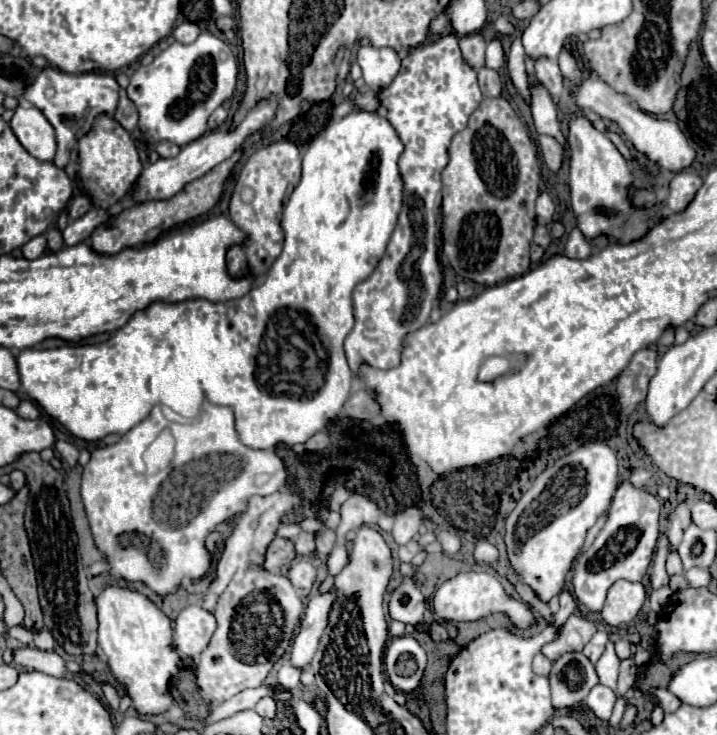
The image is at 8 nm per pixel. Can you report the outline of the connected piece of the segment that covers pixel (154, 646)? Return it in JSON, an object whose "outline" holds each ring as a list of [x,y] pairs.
{"outline":[[[107,586],[95,598],[99,622],[99,648],[107,658],[113,676],[125,686],[141,714],[161,714],[169,710],[169,678],[177,672],[179,656],[171,648],[171,620],[145,594],[131,588]]]}

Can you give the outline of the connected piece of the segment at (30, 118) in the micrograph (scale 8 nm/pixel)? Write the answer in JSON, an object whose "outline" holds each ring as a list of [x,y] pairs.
{"outline":[[[25,104],[17,106],[11,118],[11,128],[31,156],[45,162],[53,160],[57,150],[55,130],[39,108]]]}

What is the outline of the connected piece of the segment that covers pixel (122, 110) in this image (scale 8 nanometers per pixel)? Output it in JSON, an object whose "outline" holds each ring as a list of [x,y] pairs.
{"outline":[[[121,92],[121,96],[119,96],[119,104],[117,104],[117,110],[115,110],[113,118],[115,118],[127,132],[133,132],[133,130],[137,128],[137,110],[133,108],[133,102],[125,96],[125,92]]]}

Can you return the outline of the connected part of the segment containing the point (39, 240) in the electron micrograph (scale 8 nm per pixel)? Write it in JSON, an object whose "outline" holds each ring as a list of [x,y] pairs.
{"outline":[[[35,236],[33,240],[29,240],[25,246],[23,246],[23,256],[27,260],[35,260],[37,256],[43,256],[47,252],[47,240],[45,236]]]}

